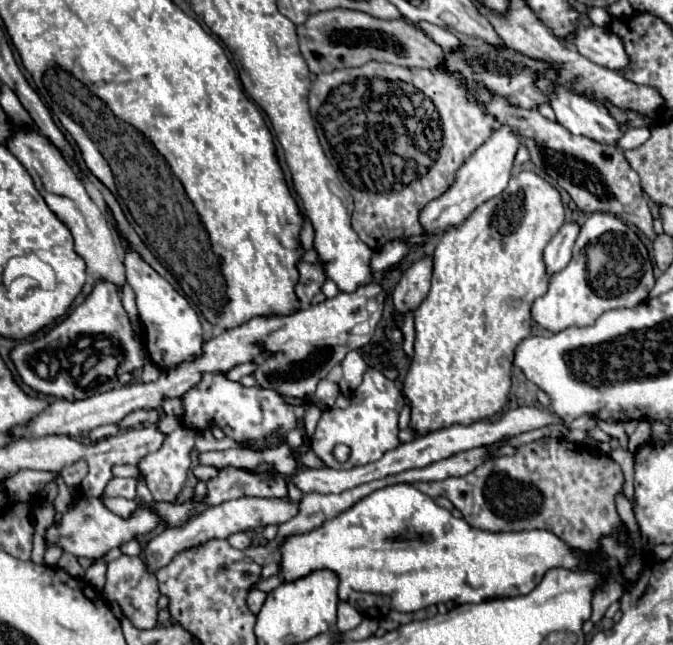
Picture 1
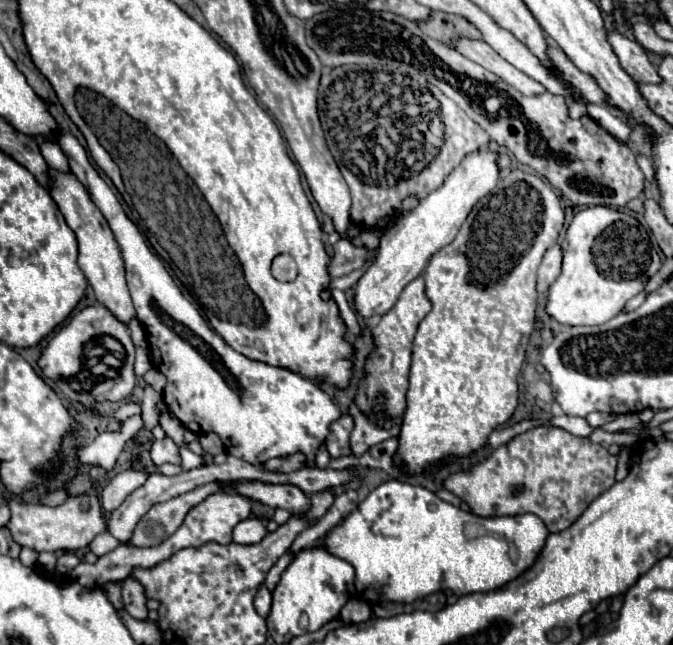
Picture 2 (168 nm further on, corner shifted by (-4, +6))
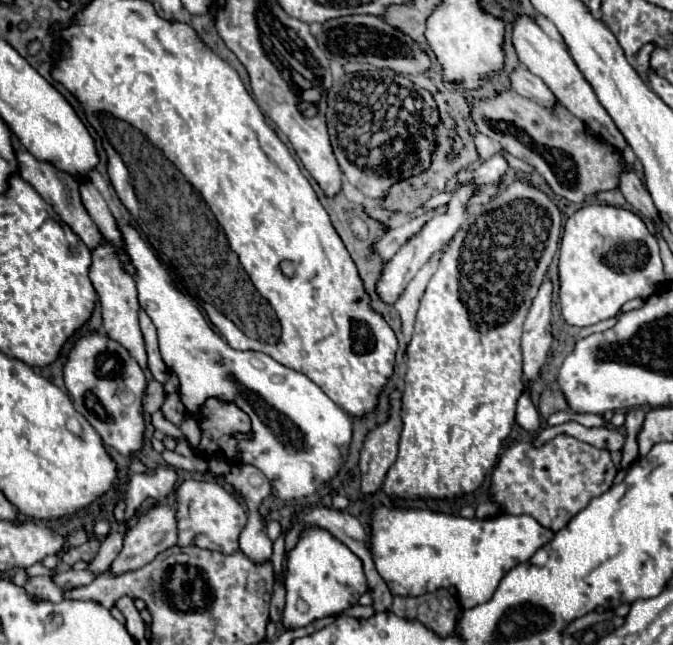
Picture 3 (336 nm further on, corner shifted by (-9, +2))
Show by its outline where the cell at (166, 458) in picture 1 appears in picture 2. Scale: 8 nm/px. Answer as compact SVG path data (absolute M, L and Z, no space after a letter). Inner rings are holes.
M162 438L162 440L156 440L152 444L152 460L156 466L164 464L164 462L170 462L170 464L180 464L180 454L178 454L178 446L170 440L170 438Z

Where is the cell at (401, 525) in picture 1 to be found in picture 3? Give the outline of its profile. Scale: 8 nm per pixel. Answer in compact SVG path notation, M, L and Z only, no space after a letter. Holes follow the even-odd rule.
M379 504L371 512L369 552L393 596L423 596L453 586L463 608L473 608L489 600L503 576L529 560L551 538L553 532L529 514L469 520L431 508Z

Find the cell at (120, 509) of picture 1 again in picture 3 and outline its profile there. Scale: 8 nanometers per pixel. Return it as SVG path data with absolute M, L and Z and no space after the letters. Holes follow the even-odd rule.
M111 532L103 540L97 558L89 562L89 568L93 568L93 572L105 572L111 566L111 562L117 558L121 548L123 548L123 532Z

